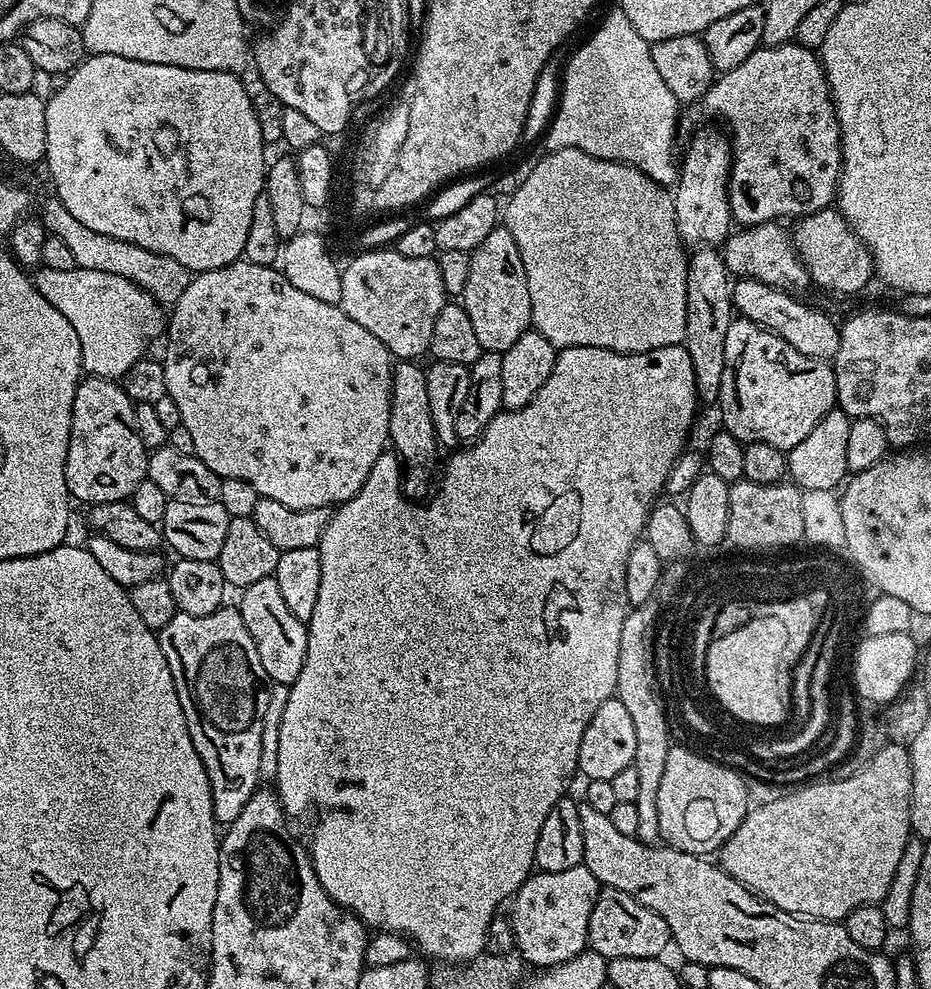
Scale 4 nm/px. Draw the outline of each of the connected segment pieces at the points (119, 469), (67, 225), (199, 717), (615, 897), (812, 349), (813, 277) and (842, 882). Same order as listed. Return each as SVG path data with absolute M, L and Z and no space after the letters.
M85 375L76 387L72 421L70 422L70 442L66 450L66 486L73 501L81 500L84 506L105 504L106 502L127 501L134 486L148 475L149 449L144 447L142 438L138 438L135 427L129 422L134 418L136 409L133 400L125 394L116 380L107 380L101 376Z
M49 198L44 209L38 212L39 219L43 220L44 228L49 236L57 236L70 249L77 268L86 270L106 270L108 274L122 274L122 278L130 278L139 288L144 288L162 306L171 306L186 290L190 273L174 258L166 258L162 254L154 254L150 250L142 250L142 246L134 246L130 242L122 242L118 238L110 238L106 234L98 234L98 230L90 230L90 226L78 222L66 206L55 198Z
M225 606L214 610L214 614L202 614L195 616L194 614L186 614L185 612L177 612L174 618L170 618L170 622L166 622L166 626L159 629L160 649L162 654L166 654L166 666L170 666L170 674L174 678L174 690L178 690L178 702L182 702L182 714L186 714L186 726L190 730L190 738L194 742L194 750L198 754L198 758L202 758L202 766L206 766L206 774L210 778L210 794L212 795L212 805L214 806L214 818L217 825L227 826L234 822L234 818L238 818L238 814L242 814L242 810L246 807L246 802L250 802L250 798L258 785L261 783L262 777L259 770L259 759L262 758L262 718L268 701L268 689L270 681L266 670L262 670L262 658L258 658L258 650L254 638L250 638L250 630L246 630L246 622L242 622L242 614L239 607Z
M601 887L594 908L590 910L588 948L602 954L605 960L614 958L660 958L670 948L672 935L654 910L642 906L630 894L617 888Z
M737 279L732 286L732 307L743 319L778 334L778 338L790 342L790 346L794 346L798 354L806 354L806 358L825 362L835 360L840 341L840 324L832 321L822 309L811 308L800 300L803 299L766 286L757 280Z
M829 206L799 217L790 228L792 245L806 266L808 279L813 285L828 292L841 292L852 296L874 280L874 265L867 246L860 241L856 231L849 226L846 218L835 207Z
M889 742L882 750L878 750L878 754L874 754L874 758L865 768L858 770L858 774L854 774L850 778L842 778L841 780L824 778L819 782L808 782L803 786L796 786L785 791L774 802L757 803L749 811L748 817L738 826L738 830L734 830L732 837L720 848L718 863L739 884L746 885L751 892L755 892L757 896L762 896L765 900L769 900L774 906L786 910L791 916L842 922L850 914L850 910L854 910L858 906L880 904L885 894L887 894L892 880L894 880L895 870L897 870L902 859L903 851L906 850L908 839L912 836L912 827L910 826L911 781L912 771L910 770L907 747L903 743L900 745L896 744L896 742Z

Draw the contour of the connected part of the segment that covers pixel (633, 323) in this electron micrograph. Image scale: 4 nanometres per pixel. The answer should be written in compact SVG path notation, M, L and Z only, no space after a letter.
M563 148L548 152L533 163L530 178L518 186L513 196L507 197L502 208L502 224L514 234L518 254L522 254L522 266L526 270L526 286L530 290L532 307L532 328L546 338L556 349L570 346L598 346L615 352L645 352L658 350L662 346L683 344L686 334L686 259L685 245L680 243L676 225L676 201L673 193L665 185L654 182L629 164L619 164L613 160L594 158L577 148Z

